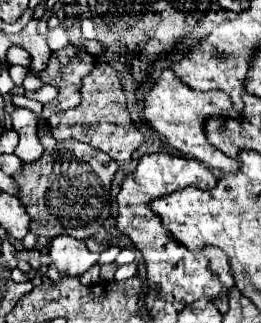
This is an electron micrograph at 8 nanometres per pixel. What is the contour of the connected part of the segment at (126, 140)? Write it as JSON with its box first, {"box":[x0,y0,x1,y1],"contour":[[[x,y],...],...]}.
{"box":[47,62,145,166],"contour":[[[97,62],[93,72],[87,76],[87,80],[83,80],[81,98],[83,98],[83,102],[79,108],[59,112],[47,120],[51,126],[53,138],[55,140],[75,138],[79,142],[87,142],[93,148],[107,152],[113,160],[117,160],[117,164],[121,164],[121,166],[127,164],[131,160],[133,150],[137,150],[141,146],[145,136],[141,134],[141,130],[137,128],[137,124],[131,120],[131,116],[127,112],[123,86],[121,86],[115,70],[105,62]]]}

